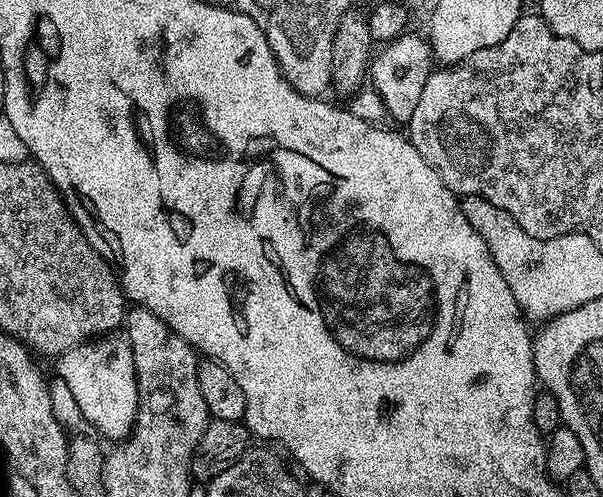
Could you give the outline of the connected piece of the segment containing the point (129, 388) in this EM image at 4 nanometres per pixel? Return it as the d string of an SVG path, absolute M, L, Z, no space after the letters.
M102 335L84 341L56 358L57 377L67 385L78 404L86 426L98 429L106 442L117 443L129 436L137 418L139 391L131 343L125 335Z

